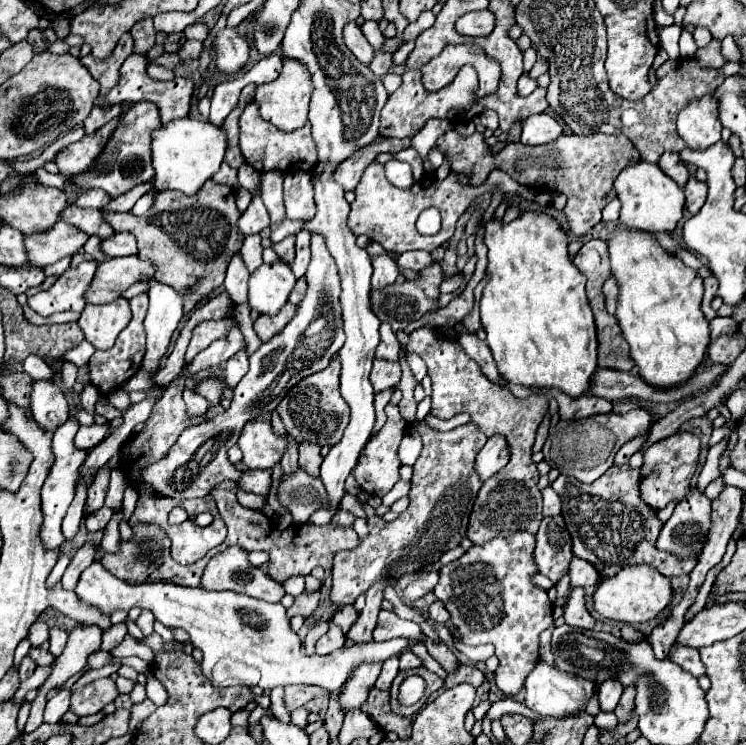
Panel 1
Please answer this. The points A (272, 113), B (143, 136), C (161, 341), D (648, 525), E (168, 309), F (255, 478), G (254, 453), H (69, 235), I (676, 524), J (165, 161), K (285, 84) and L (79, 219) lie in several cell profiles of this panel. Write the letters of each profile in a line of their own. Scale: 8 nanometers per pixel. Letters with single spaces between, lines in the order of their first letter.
A K
B
C E
D
F
G
H
I
J
L

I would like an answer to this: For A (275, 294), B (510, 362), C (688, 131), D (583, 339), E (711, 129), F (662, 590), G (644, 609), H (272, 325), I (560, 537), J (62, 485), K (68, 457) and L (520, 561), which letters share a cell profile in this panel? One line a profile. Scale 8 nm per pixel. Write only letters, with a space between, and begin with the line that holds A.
A
B D
C E
F G
H
I
J K
L

